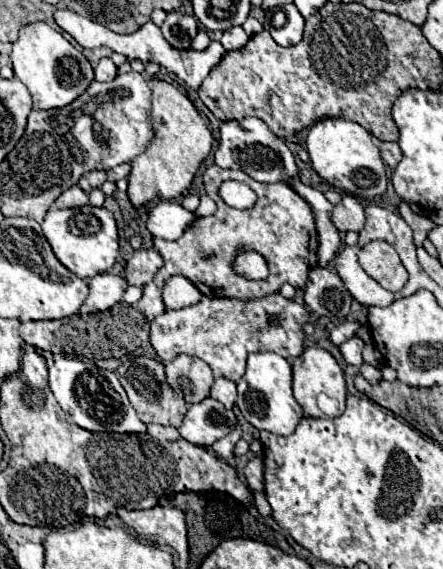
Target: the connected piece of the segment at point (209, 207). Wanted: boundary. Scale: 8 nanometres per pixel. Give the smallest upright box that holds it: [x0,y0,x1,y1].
[194,195,216,217]

